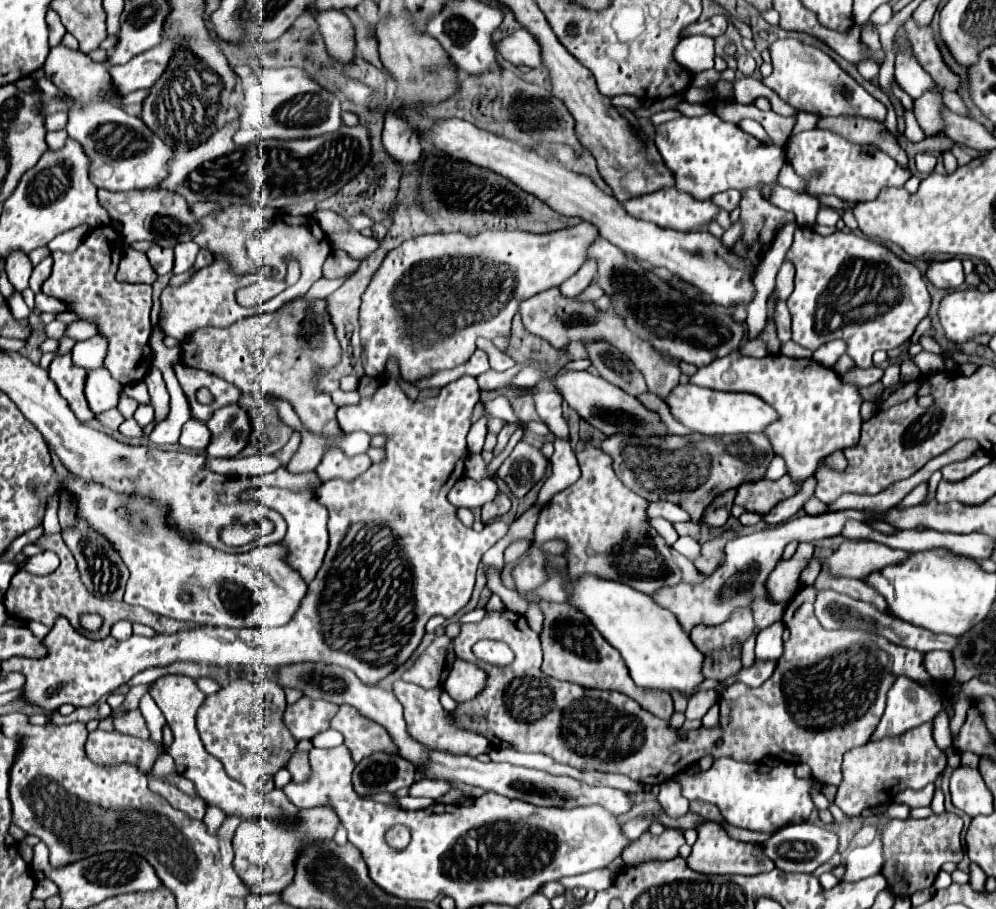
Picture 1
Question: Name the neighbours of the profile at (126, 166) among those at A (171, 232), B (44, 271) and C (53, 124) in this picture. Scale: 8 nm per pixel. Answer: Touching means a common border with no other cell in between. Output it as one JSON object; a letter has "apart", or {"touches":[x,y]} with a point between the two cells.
{"A":{"touches":[127,190]},"B":"apart","C":{"touches":[68,120]}}

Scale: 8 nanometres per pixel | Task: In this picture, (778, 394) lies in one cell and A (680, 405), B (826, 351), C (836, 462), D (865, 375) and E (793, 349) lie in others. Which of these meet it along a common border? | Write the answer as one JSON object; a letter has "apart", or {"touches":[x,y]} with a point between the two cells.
{"A":{"touches":[742,392]},"B":{"touches":[821,364]},"C":{"touches":[828,455]},"D":{"touches":[847,382]},"E":{"touches":[795,357]}}

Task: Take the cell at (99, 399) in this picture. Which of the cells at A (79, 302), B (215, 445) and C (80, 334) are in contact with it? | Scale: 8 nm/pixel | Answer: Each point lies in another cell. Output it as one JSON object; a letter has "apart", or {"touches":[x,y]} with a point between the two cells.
{"A":{"touches":[112,376]},"B":"apart","C":"apart"}

